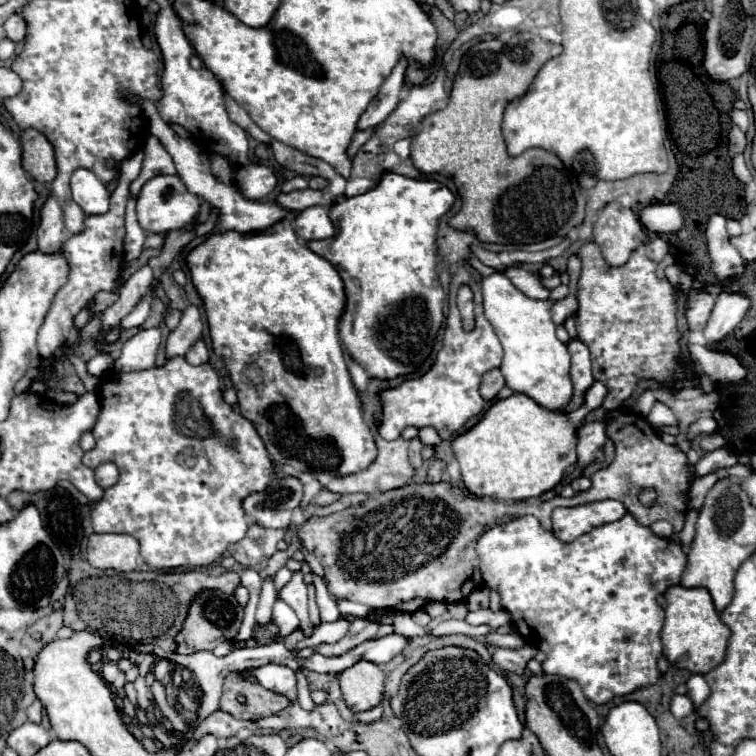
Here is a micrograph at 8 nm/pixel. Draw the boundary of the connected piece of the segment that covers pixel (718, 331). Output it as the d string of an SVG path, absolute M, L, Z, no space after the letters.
M722 291L716 297L714 311L704 329L708 343L720 341L728 333L732 333L748 309L750 309L750 299L742 291Z

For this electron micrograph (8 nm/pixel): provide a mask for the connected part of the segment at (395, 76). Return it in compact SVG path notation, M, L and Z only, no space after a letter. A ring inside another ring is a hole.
M400 59L400 63L392 69L392 73L386 77L384 85L380 87L378 97L368 105L368 109L358 119L358 131L378 127L398 105L400 91L404 85L404 71L408 67L406 59Z

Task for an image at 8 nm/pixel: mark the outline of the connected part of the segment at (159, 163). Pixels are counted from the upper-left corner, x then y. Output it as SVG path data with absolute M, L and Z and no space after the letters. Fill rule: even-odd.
M150 137L148 153L144 155L144 163L142 163L142 171L130 183L130 197L136 197L148 179L152 179L156 175L172 175L174 171L176 171L176 167L174 167L174 161L170 159L168 151L158 143L158 139Z

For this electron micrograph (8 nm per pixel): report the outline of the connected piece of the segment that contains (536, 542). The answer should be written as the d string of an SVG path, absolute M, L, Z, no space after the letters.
M524 515L524 517L518 517L518 519L512 519L504 525L494 525L490 529L486 529L480 539L478 539L478 545L476 545L476 551L478 551L478 557L480 557L480 573L482 573L482 579L484 579L484 587L486 589L494 589L500 593L500 599L502 599L502 609L506 613L510 613L512 617L512 623L516 625L518 633L528 641L532 643L534 647L542 649L546 653L546 661L542 663L542 669L546 673L552 673L552 675L562 675L566 679L574 679L578 681L578 685L582 687L584 695L594 701L596 705L602 705L602 703L608 703L612 701L614 697L620 697L620 695L628 695L640 687L646 687L646 685L652 685L656 683L658 679L658 669L656 669L656 661L658 657L662 655L662 641L660 641L660 633L662 633L662 625L664 625L664 609L656 603L656 597L660 593L664 593L670 585L674 583L680 583L680 575L686 567L686 555L682 553L682 545L678 539L662 539L658 535L654 535L648 527L642 527L640 523L636 523L636 519L632 515L624 515L622 519L614 521L614 523L606 523L602 527L594 527L594 531L586 533L586 535L580 535L574 543L562 543L554 537L552 531L544 531L538 523L536 517L532 515Z

